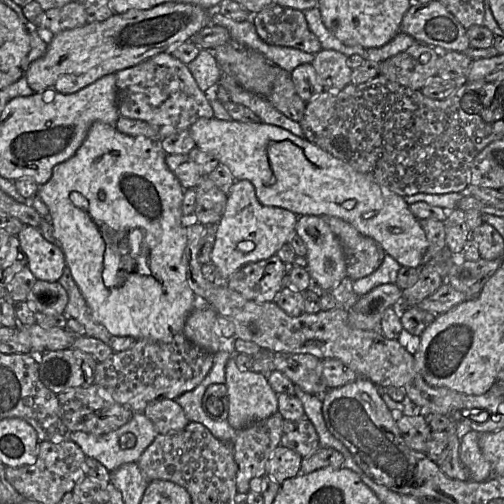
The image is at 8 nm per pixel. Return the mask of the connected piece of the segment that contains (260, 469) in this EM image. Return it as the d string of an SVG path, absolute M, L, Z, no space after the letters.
M277 412L238 431L232 451L238 467L236 486L239 494L250 492L251 479L266 476L266 463L272 452L281 446L284 420Z

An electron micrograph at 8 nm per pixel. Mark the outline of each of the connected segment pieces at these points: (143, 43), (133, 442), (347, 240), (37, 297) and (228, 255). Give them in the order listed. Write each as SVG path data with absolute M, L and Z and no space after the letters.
M165 2L145 10L114 13L100 22L50 35L46 53L31 63L24 76L34 92L51 89L75 93L105 75L137 65L179 43L192 39L208 24L209 13L189 3Z
M134 413L132 418L116 430L106 434L92 434L82 431L67 431L68 438L75 442L87 457L95 458L110 472L125 463L137 463L146 448L159 435L154 424L143 413Z
M320 217L341 242L346 259L346 279L354 281L366 277L379 268L386 252L377 241L340 218Z
M37 280L27 296L26 303L35 314L58 315L64 312L68 299L66 290L58 281Z
M236 180L227 193L226 208L217 224L211 262L222 279L228 280L242 266L276 255L295 233L297 219L298 216L287 209L262 205L249 180Z

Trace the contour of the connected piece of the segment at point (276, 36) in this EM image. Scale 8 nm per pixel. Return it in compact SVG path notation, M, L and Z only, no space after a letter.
M274 4L254 14L252 22L267 44L298 48L313 55L322 50L301 10Z

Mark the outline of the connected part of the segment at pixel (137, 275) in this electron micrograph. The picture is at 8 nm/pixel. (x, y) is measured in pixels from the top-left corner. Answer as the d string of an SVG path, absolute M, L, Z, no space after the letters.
M94 122L88 130L85 140L68 160L54 166L51 178L40 185L39 196L49 209L49 220L54 228L57 246L65 255L66 266L70 268L74 281L81 291L94 319L116 336L132 336L137 340L170 341L175 335L182 334L188 315L197 306L210 306L204 299L198 299L190 288L186 278L186 266L183 255L187 246L187 222L182 214L184 188L166 164L166 154L160 148L159 141L145 136L129 136L119 132L115 125Z

